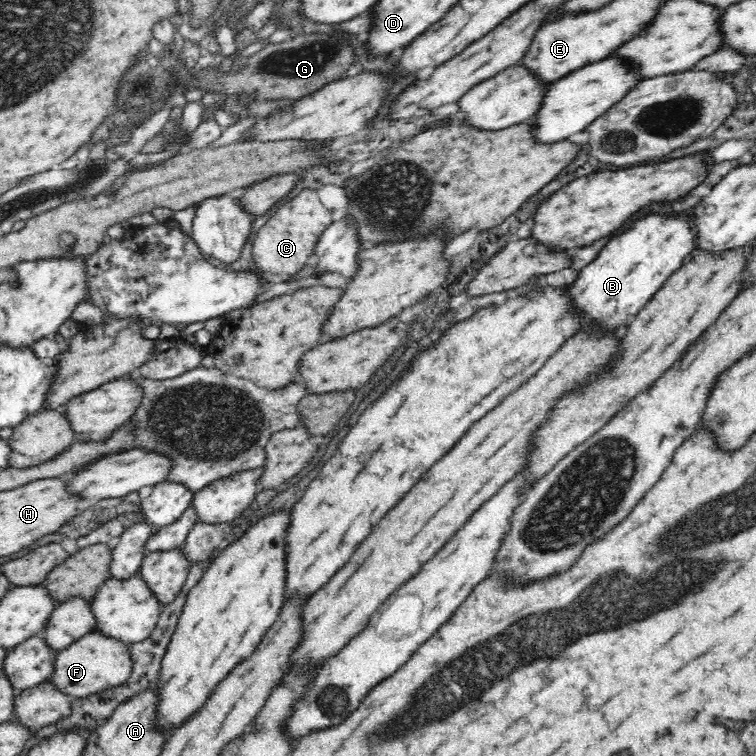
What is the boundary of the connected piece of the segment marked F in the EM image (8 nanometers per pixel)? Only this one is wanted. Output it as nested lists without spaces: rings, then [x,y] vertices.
[[[88,633],[82,638],[72,642],[68,648],[56,652],[52,674],[47,682],[52,683],[54,688],[66,693],[70,698],[87,697],[94,692],[100,692],[108,686],[118,686],[128,680],[132,672],[132,663],[128,648],[131,645],[120,643],[110,637],[104,637],[100,633]]]

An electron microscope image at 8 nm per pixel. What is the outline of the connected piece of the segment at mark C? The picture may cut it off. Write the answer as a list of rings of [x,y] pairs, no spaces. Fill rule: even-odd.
[[[304,188],[295,197],[287,198],[286,203],[276,208],[276,212],[259,228],[252,242],[251,258],[260,275],[296,275],[311,260],[318,238],[333,223],[332,220],[333,213],[324,208],[316,189]]]

